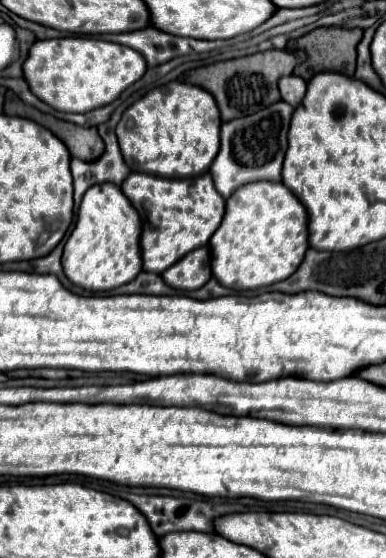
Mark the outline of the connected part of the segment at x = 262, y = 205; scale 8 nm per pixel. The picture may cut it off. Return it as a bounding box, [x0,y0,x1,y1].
[209,182,307,290]

